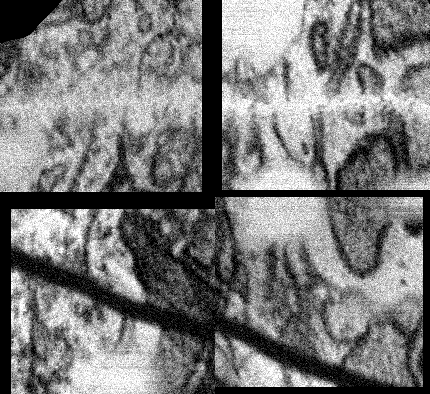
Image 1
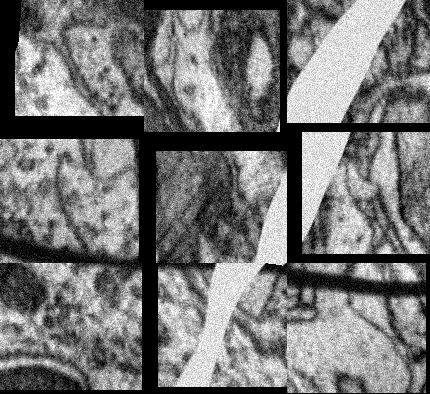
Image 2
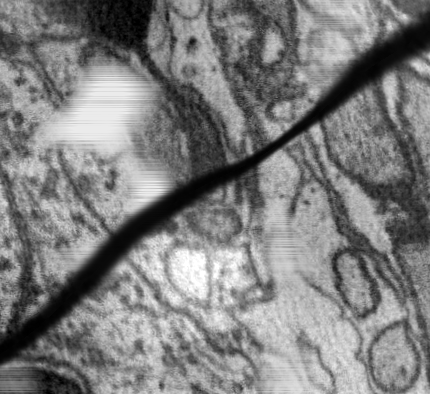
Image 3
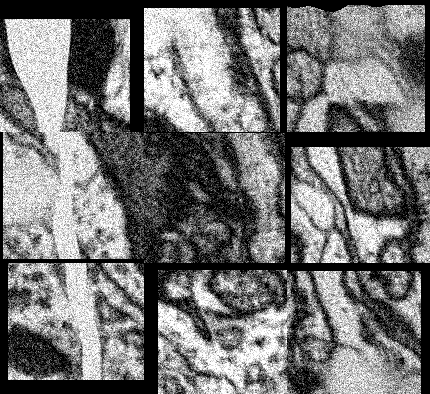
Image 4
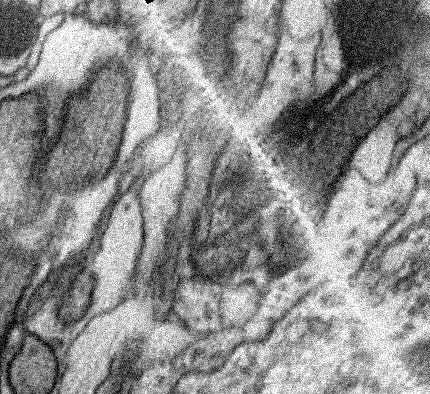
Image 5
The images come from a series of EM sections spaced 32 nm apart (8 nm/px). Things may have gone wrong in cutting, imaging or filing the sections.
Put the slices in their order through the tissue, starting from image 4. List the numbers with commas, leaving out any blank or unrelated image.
4, 1, 5, 3, 2

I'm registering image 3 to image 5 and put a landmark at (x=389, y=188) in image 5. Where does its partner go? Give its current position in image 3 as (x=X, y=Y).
(x=89, y=162)

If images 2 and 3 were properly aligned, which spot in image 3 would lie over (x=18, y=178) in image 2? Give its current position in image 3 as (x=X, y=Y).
(x=22, y=167)

